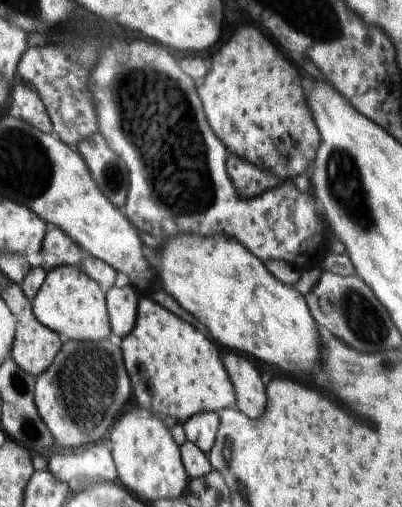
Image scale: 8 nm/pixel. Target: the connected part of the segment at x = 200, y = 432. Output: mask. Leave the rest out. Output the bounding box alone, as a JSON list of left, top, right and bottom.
[183,411,219,455]

